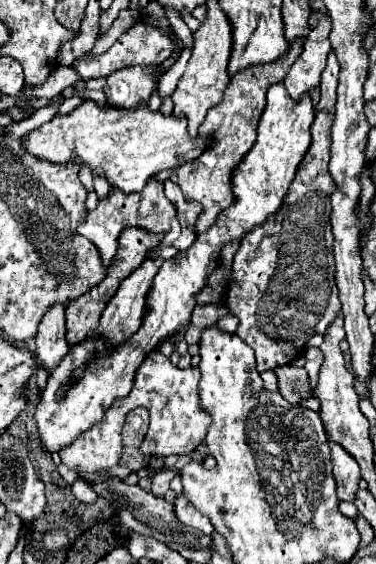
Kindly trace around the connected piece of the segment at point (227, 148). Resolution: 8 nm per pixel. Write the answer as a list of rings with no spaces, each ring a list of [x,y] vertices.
[[[299,37],[297,41],[289,43],[287,53],[281,55],[279,59],[275,59],[271,63],[263,63],[263,65],[251,65],[247,69],[237,71],[229,79],[221,103],[217,107],[209,109],[203,125],[199,127],[199,133],[203,137],[211,139],[211,147],[201,157],[179,167],[179,185],[185,193],[185,197],[203,205],[203,213],[199,215],[197,225],[195,225],[197,233],[209,229],[215,223],[217,215],[233,203],[229,175],[231,175],[233,167],[237,167],[237,163],[245,157],[245,153],[255,143],[257,125],[259,125],[259,117],[267,103],[265,93],[267,93],[269,85],[281,83],[285,79],[285,75],[289,73],[289,67],[295,63],[297,55],[301,53],[301,47],[303,47],[303,39]]]

